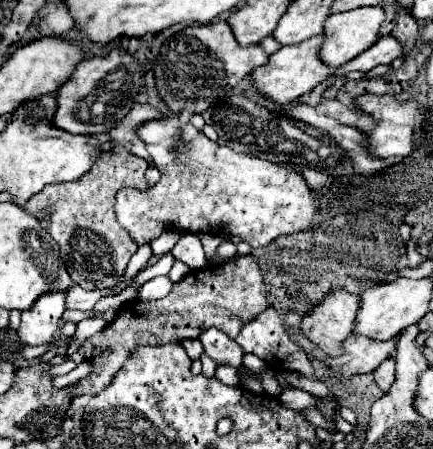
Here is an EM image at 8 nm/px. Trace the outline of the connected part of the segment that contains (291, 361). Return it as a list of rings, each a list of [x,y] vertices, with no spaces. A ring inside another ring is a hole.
[[[271,307],[265,309],[259,317],[255,317],[253,321],[249,321],[247,325],[243,325],[243,329],[241,329],[241,333],[237,335],[235,341],[243,347],[245,353],[253,353],[253,355],[257,355],[261,361],[265,361],[267,367],[277,367],[277,359],[281,359],[281,363],[283,363],[285,369],[297,371],[297,373],[301,373],[301,375],[305,375],[305,377],[309,377],[309,379],[315,379],[315,375],[313,375],[313,371],[311,371],[311,363],[309,363],[307,357],[305,357],[305,351],[291,341],[289,333],[285,331],[285,327],[283,327],[283,323],[281,323],[279,311],[275,311],[275,309],[271,309]]]

